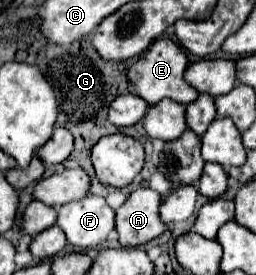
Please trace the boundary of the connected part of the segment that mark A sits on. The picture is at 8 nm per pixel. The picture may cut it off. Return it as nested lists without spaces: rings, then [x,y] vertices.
[[[135,189],[115,211],[115,229],[123,247],[139,247],[159,237],[167,227],[159,219],[161,195],[153,189]]]

